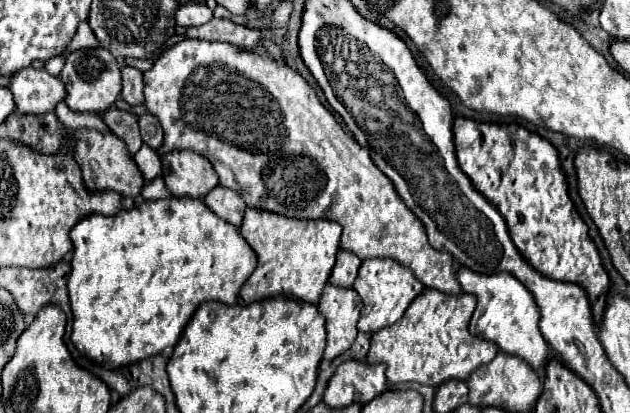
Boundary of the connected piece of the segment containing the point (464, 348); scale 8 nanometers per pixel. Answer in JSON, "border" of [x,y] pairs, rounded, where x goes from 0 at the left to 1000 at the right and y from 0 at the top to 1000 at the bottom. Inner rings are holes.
{"border":[[[673,700],[651,734],[638,772],[590,811],[581,874],[613,879],[616,927],[660,923],[692,942],[702,923],[711,918],[740,923],[759,884],[778,879],[790,855],[790,840],[781,826],[752,816],[743,801],[746,753],[752,748],[752,738],[756,719],[743,709],[708,714],[695,700]]]}

